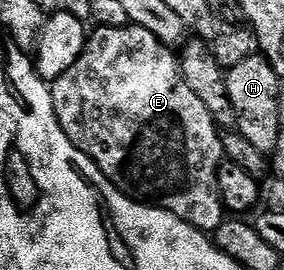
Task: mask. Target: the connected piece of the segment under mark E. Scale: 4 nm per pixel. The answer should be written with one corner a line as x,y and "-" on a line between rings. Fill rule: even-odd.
129,23
122,27
106,27
105,29
96,27
93,30
93,33
91,30
87,34
84,53
76,60
74,67
70,67
70,71
63,73
57,81
51,82
50,85
54,99
54,111
58,115
58,123
62,127
62,131
66,131
70,143
74,143
74,147
78,147
78,151
82,151
90,158
102,171
102,175
106,175
106,179
115,183
123,193
131,195
137,201
170,211
174,215
178,215
178,219
190,223
196,229
201,229
203,233
215,234
217,227
226,220
222,195
218,191
218,171
226,160
224,143
218,132
216,120
210,115
210,111
206,111
202,99
198,99
198,95
194,95
194,91
190,91
190,87
186,87
186,79
180,74
177,54
164,46
153,33
146,31
140,25

